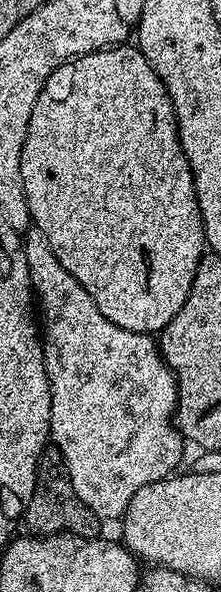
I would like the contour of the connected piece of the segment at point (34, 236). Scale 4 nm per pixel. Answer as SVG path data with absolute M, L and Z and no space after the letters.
M32 227L27 230L23 250L31 276L31 288L37 298L38 312L41 314L43 358L47 368L47 378L51 384L50 440L64 456L69 478L72 479L73 491L77 491L77 495L81 495L81 503L85 503L85 507L89 507L101 519L122 518L124 511L129 507L129 499L133 499L133 495L137 495L137 491L141 491L141 487L162 481L164 477L172 476L180 468L178 465L179 460L183 457L185 438L175 423L175 404L179 402L179 392L175 386L175 372L167 366L159 351L158 340L152 334L125 331L125 327L117 327L117 323L109 323L109 319L105 319L105 315L101 315L101 311L97 311L97 303L93 303L89 291L85 291L85 287L81 287L81 283L77 283L77 279L73 279L73 275L69 275L69 271L65 271L65 267L61 267L61 263L57 263L57 255L53 255L53 251L47 245L40 229Z

